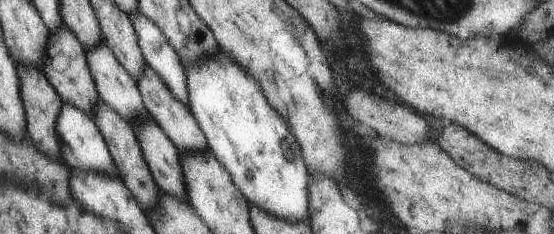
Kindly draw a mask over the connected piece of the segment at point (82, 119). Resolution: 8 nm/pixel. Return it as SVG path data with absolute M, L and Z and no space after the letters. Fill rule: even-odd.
M63 101L54 122L54 131L60 144L61 159L69 168L74 167L99 174L116 176L115 167L106 147L106 142L100 135L92 117L85 111Z

